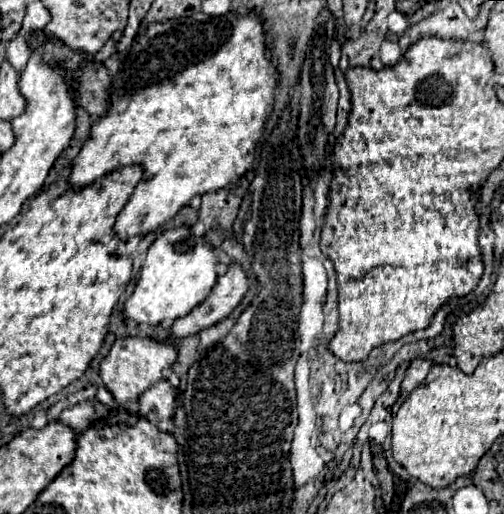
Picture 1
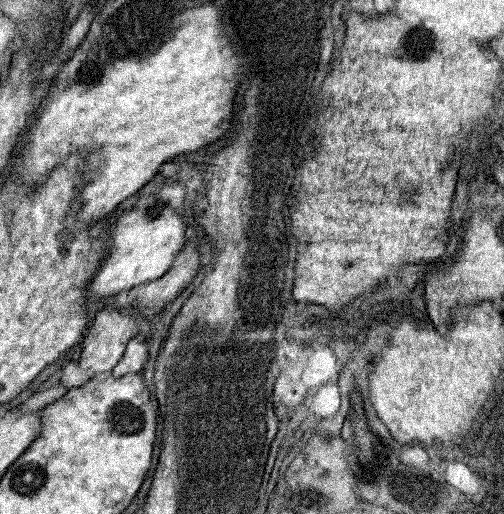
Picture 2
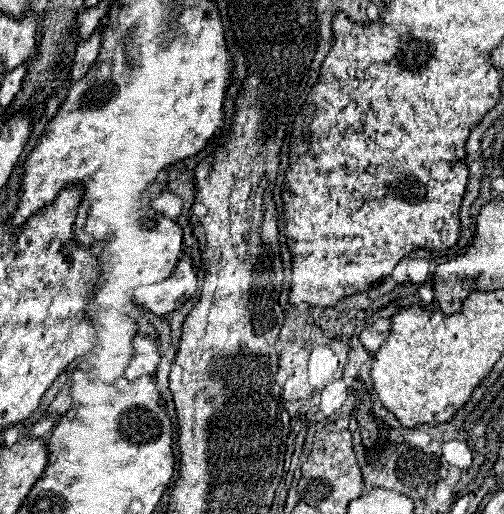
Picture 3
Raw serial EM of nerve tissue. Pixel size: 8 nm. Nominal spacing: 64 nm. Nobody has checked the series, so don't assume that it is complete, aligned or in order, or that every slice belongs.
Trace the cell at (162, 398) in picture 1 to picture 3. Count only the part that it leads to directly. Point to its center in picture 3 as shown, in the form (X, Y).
(147, 355)

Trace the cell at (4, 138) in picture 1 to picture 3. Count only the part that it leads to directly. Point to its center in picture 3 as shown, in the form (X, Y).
(11, 87)

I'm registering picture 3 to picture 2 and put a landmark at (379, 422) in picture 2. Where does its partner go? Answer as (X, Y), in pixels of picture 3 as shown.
(385, 410)

